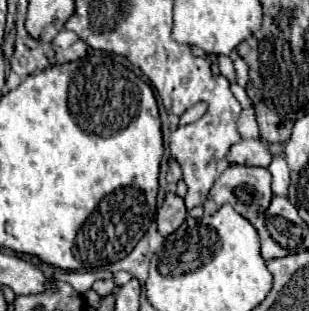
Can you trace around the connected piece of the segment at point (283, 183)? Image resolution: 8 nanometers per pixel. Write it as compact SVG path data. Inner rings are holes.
M274 155L272 165L268 167L268 171L272 173L272 191L274 191L274 195L286 197L288 195L288 187L290 187L290 171L288 171L286 161L282 157Z

